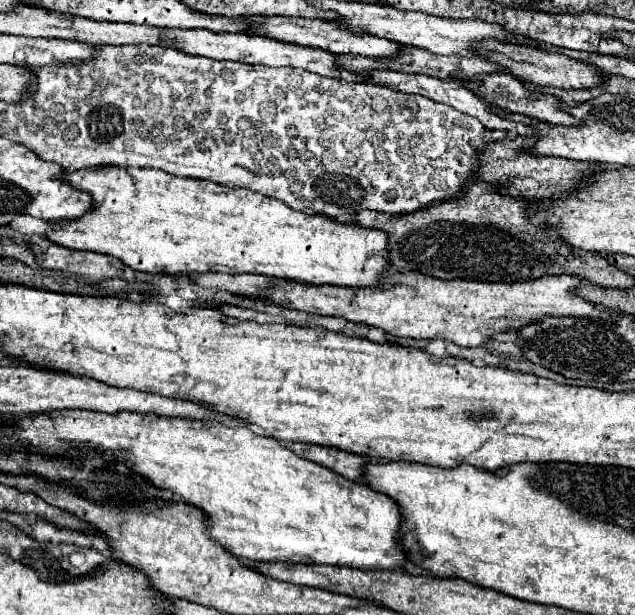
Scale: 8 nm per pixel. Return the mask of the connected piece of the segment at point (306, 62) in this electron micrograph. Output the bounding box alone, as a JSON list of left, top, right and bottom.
[166,29,342,77]

